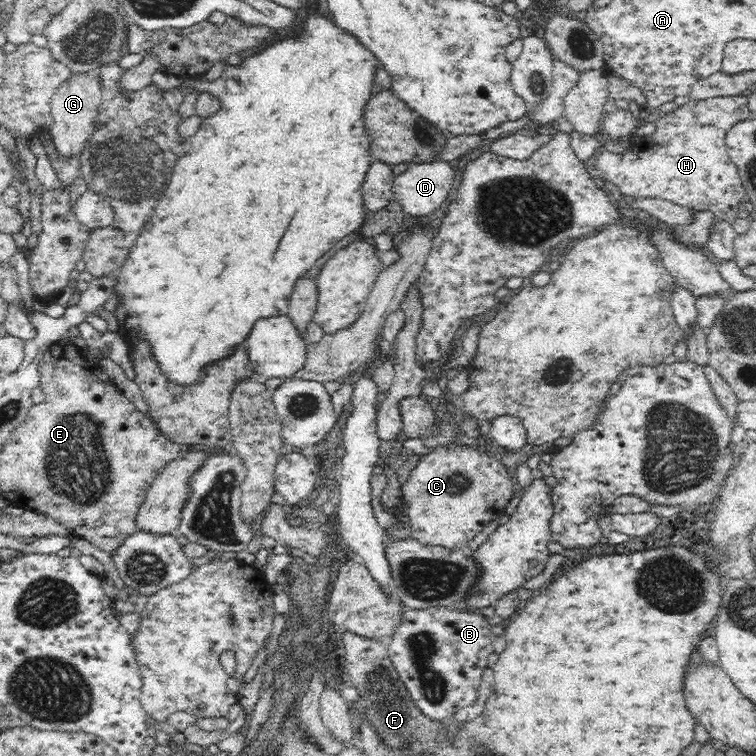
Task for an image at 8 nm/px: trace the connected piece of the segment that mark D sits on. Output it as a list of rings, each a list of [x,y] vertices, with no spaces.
[[[442,161],[411,163],[407,170],[394,177],[391,188],[394,200],[405,215],[409,214],[414,217],[431,215],[448,200],[454,178],[456,178],[454,174],[456,174],[455,164]]]

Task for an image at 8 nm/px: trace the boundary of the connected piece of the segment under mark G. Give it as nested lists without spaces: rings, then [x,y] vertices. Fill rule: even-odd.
[[[73,72],[52,92],[50,112],[54,124],[48,132],[52,133],[52,140],[58,154],[79,157],[82,145],[93,133],[97,112],[102,103],[102,86],[101,74]]]

